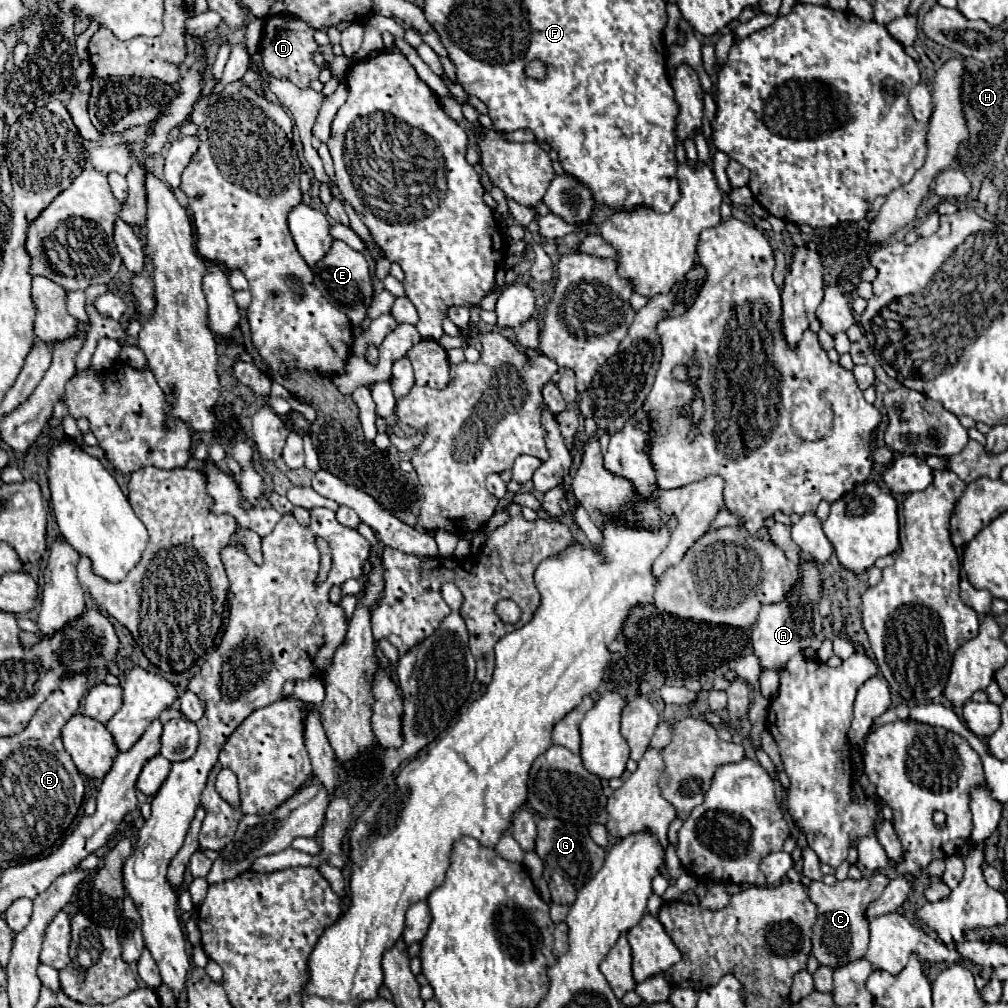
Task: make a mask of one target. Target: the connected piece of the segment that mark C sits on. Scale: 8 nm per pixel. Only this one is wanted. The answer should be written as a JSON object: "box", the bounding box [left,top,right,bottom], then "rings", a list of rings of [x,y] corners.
{"box":[806,873,890,969],"rings":[[[874,873],[870,877],[864,877],[862,881],[852,881],[852,879],[838,881],[834,887],[828,887],[822,881],[810,881],[806,885],[806,893],[818,911],[816,923],[812,927],[812,955],[820,965],[838,969],[866,955],[868,949],[866,911],[870,903],[882,895],[888,881],[890,879],[884,873]]]}

